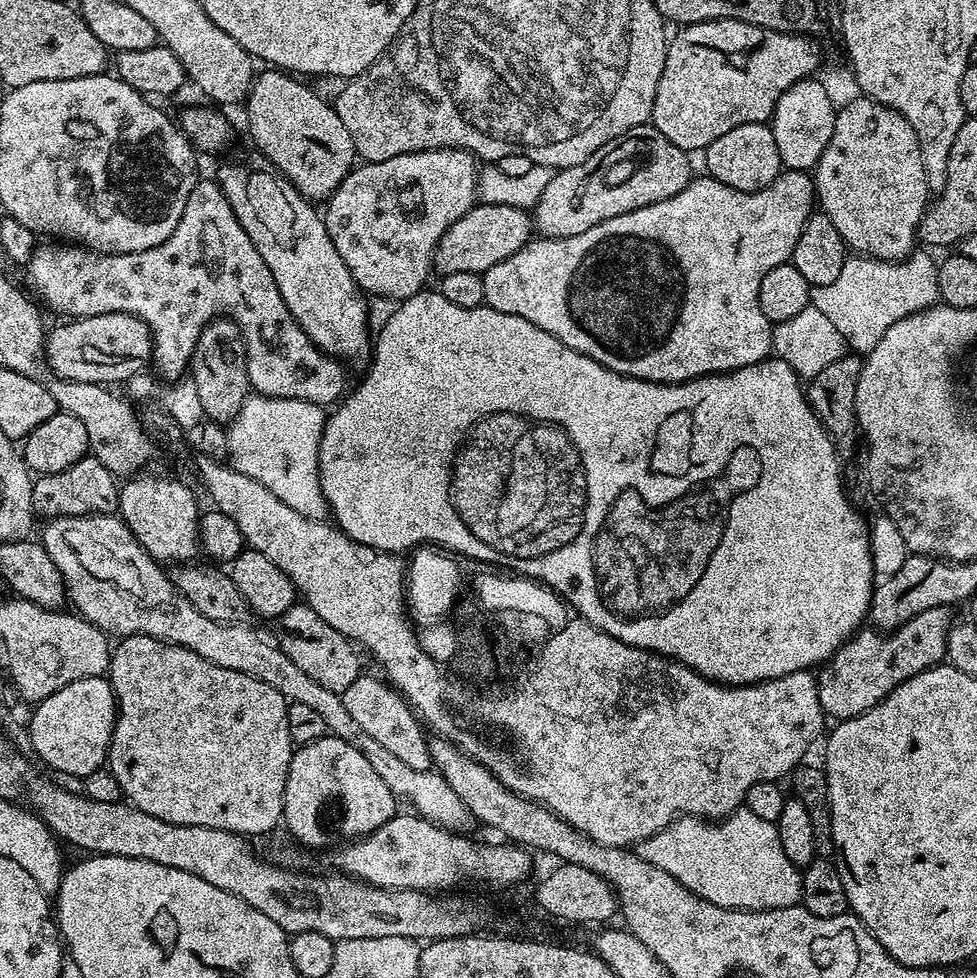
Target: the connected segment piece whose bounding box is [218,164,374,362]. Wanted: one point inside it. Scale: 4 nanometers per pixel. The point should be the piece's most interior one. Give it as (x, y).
(292, 238)

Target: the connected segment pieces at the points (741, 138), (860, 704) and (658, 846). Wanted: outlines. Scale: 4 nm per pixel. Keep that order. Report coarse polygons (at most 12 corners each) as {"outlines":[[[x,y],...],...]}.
{"outlines":[[[767,123],[734,126],[703,149],[707,175],[743,192],[782,171]],[[951,607],[887,634],[861,627],[824,661],[818,702],[836,722],[948,655]],[[682,816],[640,859],[714,906],[800,904],[775,824]]]}

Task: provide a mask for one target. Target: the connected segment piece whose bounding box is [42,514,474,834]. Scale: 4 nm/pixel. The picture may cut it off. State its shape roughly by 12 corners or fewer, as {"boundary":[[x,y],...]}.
{"boundary":[[119,515],[57,516],[42,543],[71,607],[313,707],[415,815],[472,811],[370,738],[343,695],[247,623],[206,618]]}

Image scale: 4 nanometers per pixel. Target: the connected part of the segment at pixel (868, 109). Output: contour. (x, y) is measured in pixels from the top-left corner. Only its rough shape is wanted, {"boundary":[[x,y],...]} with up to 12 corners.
{"boundary":[[892,108],[837,111],[818,208],[853,253],[901,261],[930,203]]}

